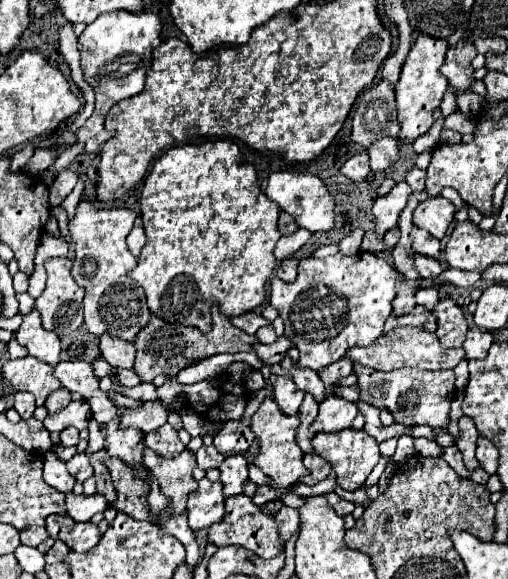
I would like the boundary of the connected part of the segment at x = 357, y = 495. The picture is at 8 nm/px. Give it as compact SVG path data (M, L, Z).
M336 484L336 494L340 494L340 496L344 496L346 500L350 500L350 502L354 502L354 504L360 504L360 506L364 506L364 508L368 508L370 504L372 504L372 498L364 492L364 490L360 490L360 492L346 492L344 488L340 488L340 484Z

